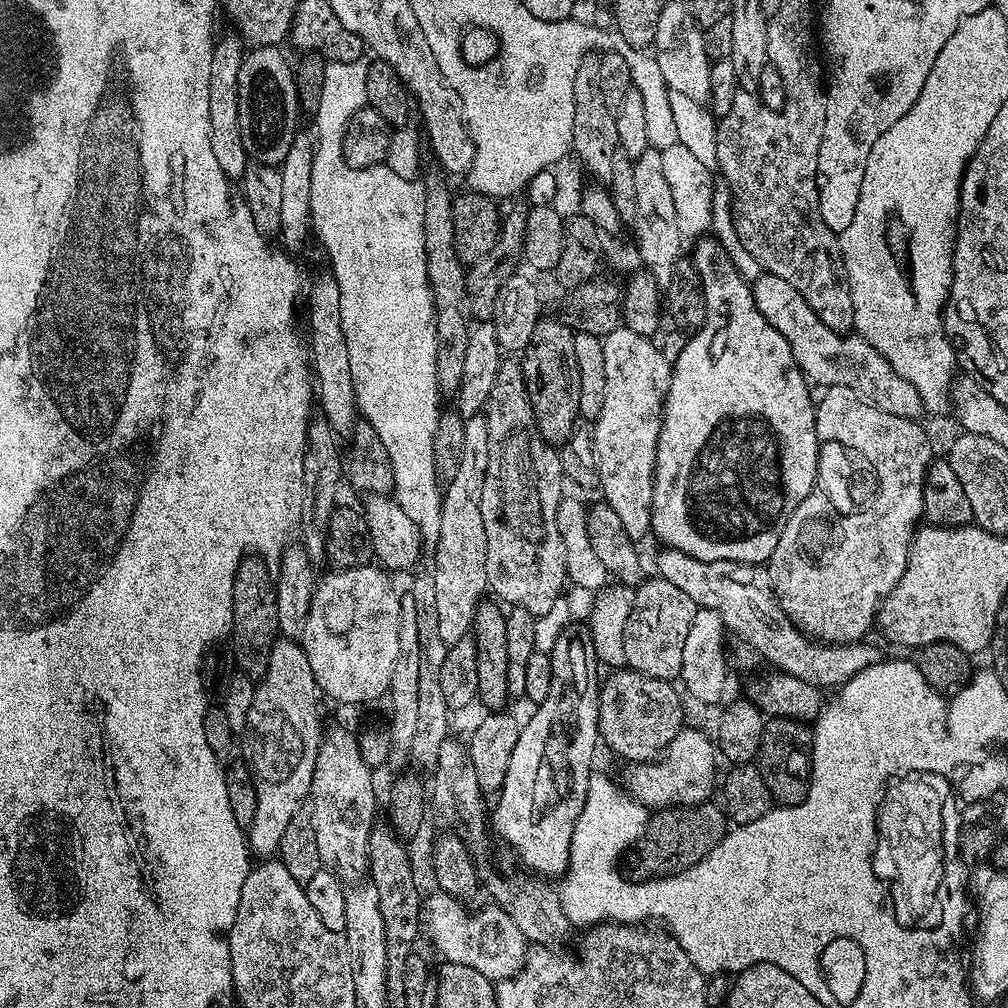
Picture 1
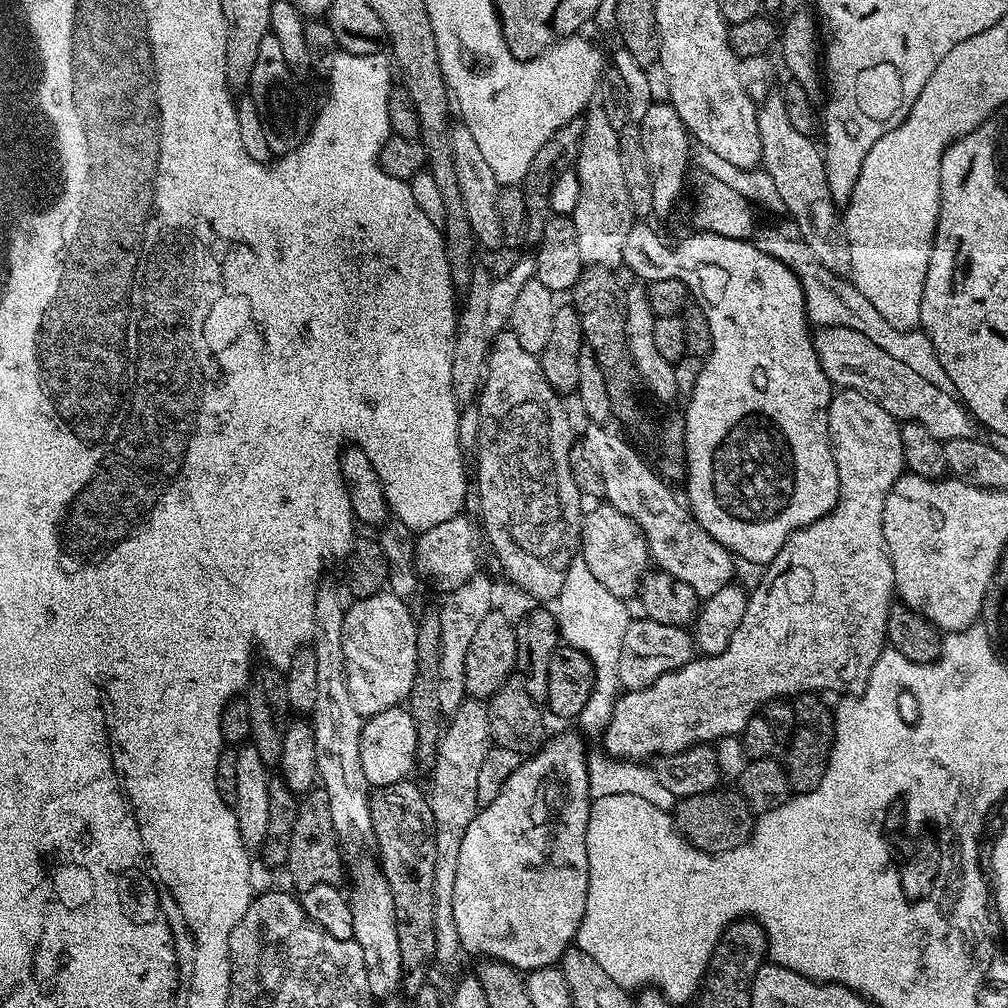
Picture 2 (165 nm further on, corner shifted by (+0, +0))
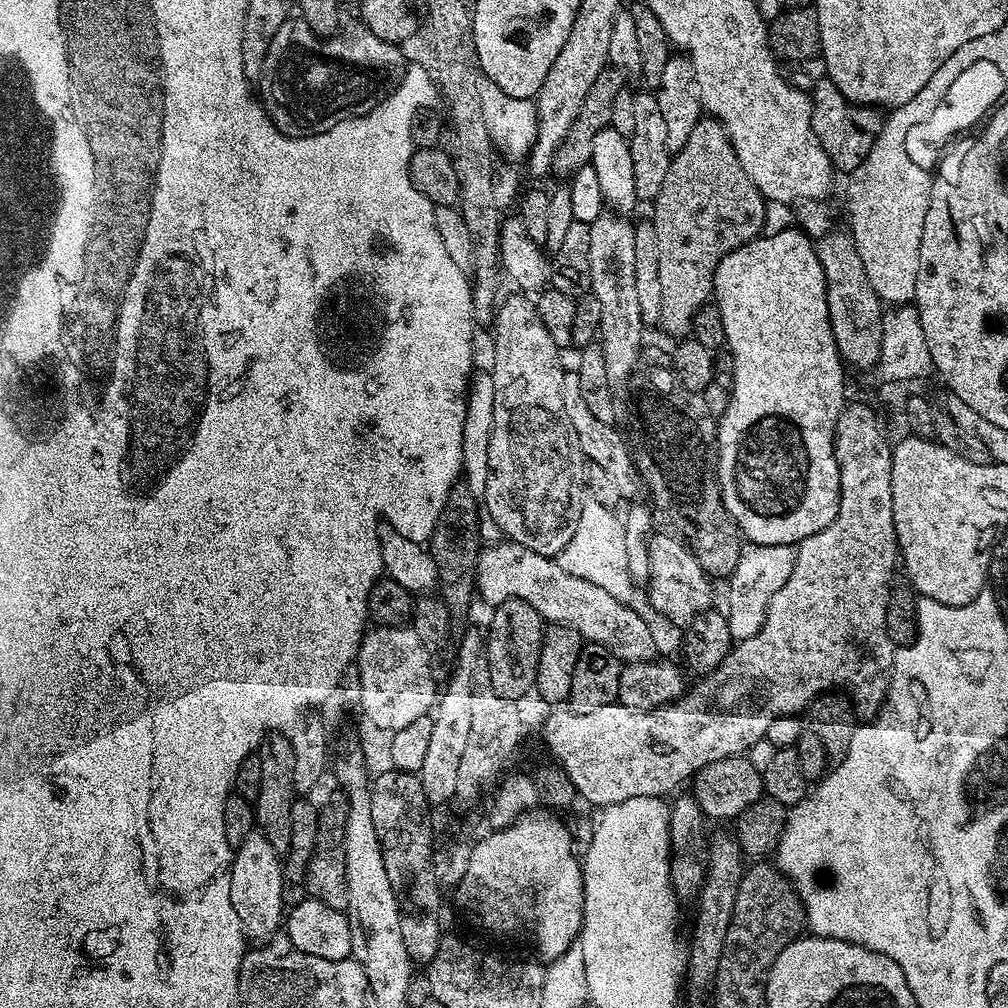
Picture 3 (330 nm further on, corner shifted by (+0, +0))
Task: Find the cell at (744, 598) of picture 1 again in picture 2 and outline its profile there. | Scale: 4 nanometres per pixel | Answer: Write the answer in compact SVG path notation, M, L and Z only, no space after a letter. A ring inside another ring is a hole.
M589 423L587 427L582 447L586 459L595 466L598 474L602 474L603 499L607 503L613 504L622 514L626 514L626 518L630 518L640 526L640 531L644 533L644 541L648 544L651 563L659 571L678 578L678 582L686 582L686 586L690 586L690 590L694 590L694 594L701 598L718 594L718 590L733 583L732 563L734 563L734 557L732 553L719 544L717 540L710 538L687 507L681 501L680 504L676 501L675 494L668 489L671 487L665 483L655 467L649 461L647 464L618 433L611 432L611 427L593 423Z

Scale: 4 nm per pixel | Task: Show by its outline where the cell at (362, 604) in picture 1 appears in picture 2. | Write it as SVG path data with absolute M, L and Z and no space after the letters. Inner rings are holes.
M382 591L361 600L353 599L347 605L342 622L342 658L346 670L346 682L350 686L350 702L362 718L379 711L403 705L414 686L414 674L418 666L418 642L416 641L417 617L412 617L409 605L390 591Z

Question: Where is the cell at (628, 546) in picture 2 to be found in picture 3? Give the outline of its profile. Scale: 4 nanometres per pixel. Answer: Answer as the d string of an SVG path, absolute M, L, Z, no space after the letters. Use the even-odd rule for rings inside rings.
M657 531L648 542L648 558L650 561L650 583L648 600L656 612L661 612L668 620L673 620L683 630L713 607L712 584L708 573L702 570L698 558L689 550L687 544L667 531Z

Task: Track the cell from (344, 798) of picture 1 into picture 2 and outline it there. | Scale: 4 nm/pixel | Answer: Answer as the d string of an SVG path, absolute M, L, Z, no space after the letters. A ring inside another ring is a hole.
M364 860L356 869L351 869L352 892L350 903L354 920L352 939L362 946L362 959L366 962L366 978L370 982L373 997L392 996L400 988L400 979L405 979L402 970L402 950L398 946L398 926L394 918L394 898L384 873Z

